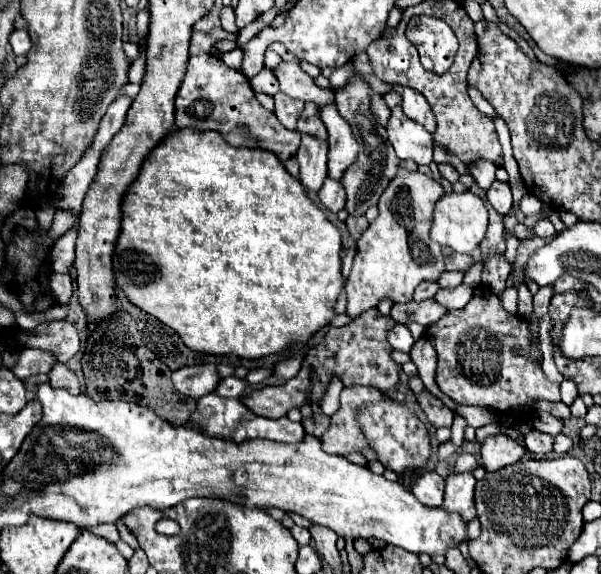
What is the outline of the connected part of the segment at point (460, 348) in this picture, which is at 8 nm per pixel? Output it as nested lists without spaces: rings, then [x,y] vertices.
[[[484,285],[474,289],[474,297],[464,309],[446,311],[440,323],[426,327],[424,337],[434,345],[438,355],[436,385],[458,405],[482,405],[498,413],[520,413],[532,399],[560,401],[558,385],[550,383],[540,365],[514,355],[512,347],[530,345],[526,319],[504,311],[500,299]]]

